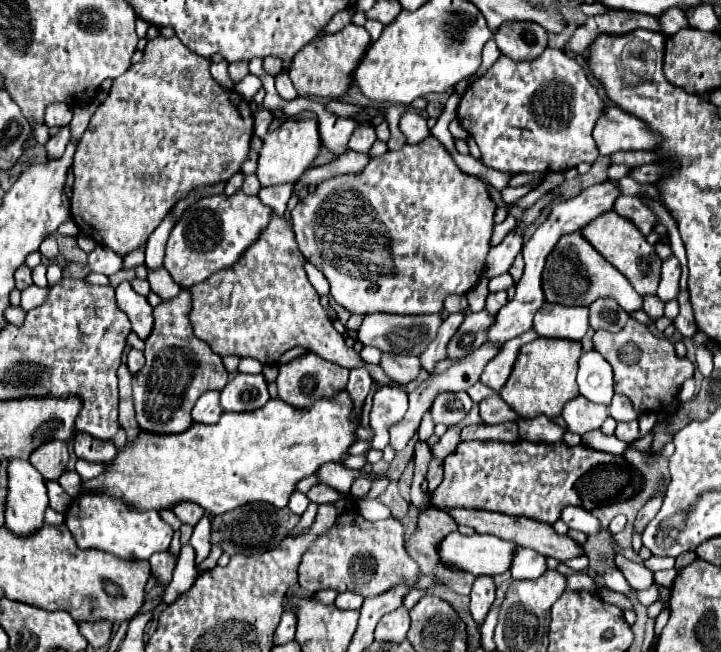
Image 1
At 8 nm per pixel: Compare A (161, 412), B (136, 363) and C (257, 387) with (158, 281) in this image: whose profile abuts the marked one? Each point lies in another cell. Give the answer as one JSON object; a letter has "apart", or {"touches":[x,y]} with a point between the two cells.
{"A":{"touches":[173,298]},"B":"apart","C":"apart"}

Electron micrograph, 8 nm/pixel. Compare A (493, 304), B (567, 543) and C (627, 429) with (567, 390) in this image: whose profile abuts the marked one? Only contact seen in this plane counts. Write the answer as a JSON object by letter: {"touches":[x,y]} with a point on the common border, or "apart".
{"A":"apart","B":"apart","C":"apart"}

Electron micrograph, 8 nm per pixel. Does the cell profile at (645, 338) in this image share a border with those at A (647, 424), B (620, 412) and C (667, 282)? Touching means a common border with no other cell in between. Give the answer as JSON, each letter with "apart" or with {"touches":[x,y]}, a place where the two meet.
{"A":{"touches":[649,412]},"B":{"touches":[629,401]},"C":"apart"}

